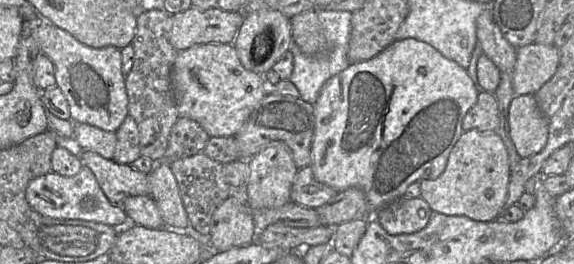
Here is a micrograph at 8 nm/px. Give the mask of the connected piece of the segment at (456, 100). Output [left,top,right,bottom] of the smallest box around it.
[310,38,477,217]

